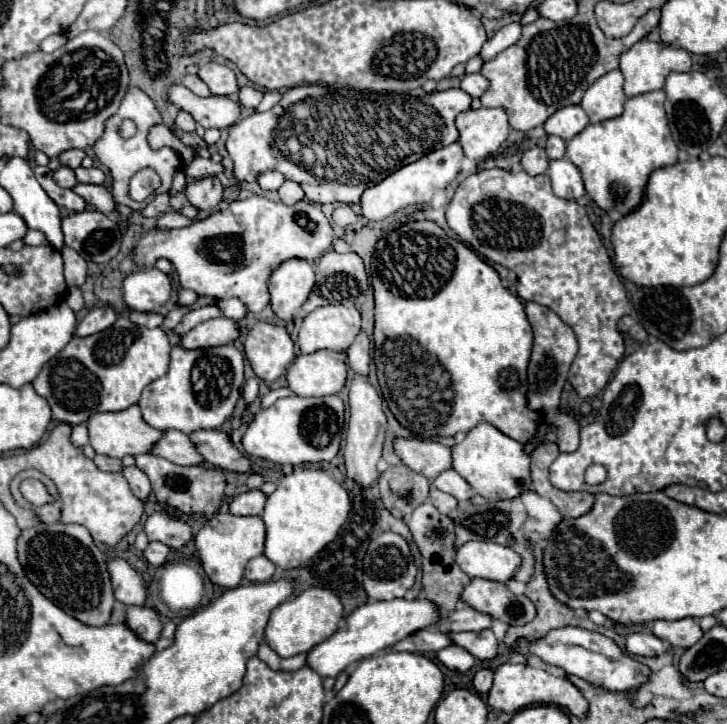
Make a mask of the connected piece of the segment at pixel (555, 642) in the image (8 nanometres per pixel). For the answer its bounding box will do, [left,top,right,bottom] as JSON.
[514,626,652,692]

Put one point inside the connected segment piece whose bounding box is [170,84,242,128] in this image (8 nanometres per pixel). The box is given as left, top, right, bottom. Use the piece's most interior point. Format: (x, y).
(215, 111)

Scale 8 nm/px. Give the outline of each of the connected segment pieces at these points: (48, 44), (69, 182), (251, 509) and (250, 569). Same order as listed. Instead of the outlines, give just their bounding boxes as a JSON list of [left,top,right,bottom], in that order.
[[40,34,66,52],[54,166,76,188],[230,490,266,516],[244,556,276,582]]

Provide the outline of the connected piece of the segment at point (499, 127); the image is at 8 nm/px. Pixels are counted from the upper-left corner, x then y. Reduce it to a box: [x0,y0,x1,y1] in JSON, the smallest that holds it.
[456,108,510,160]

